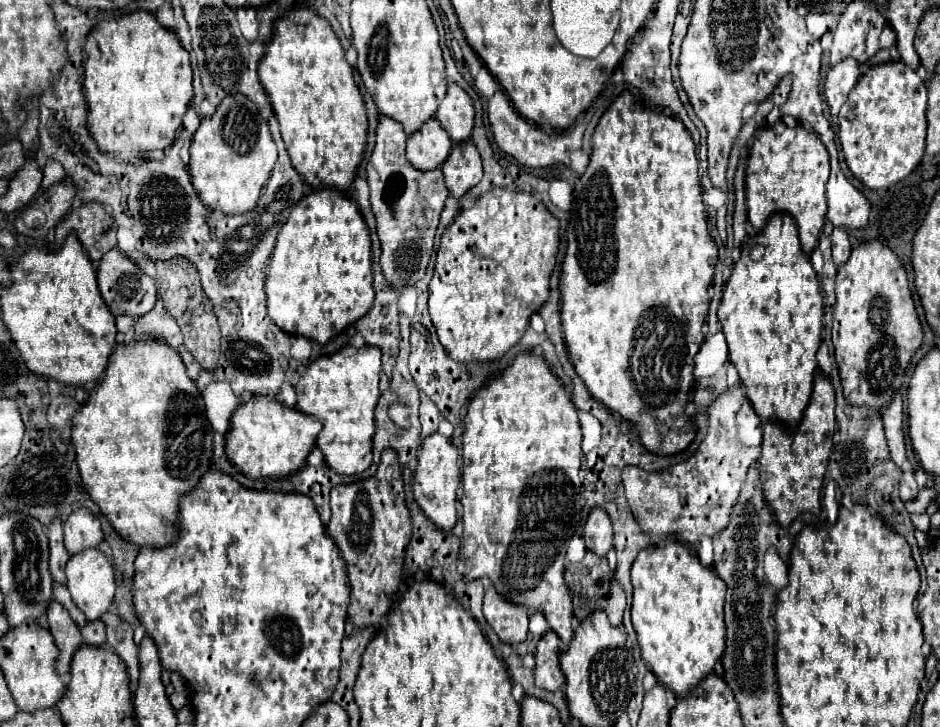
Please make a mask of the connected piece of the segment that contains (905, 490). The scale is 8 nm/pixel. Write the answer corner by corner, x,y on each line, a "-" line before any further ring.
905,470
903,476
901,476
901,500
909,500
909,498
915,498
917,496
917,482
915,482
915,476
911,470

